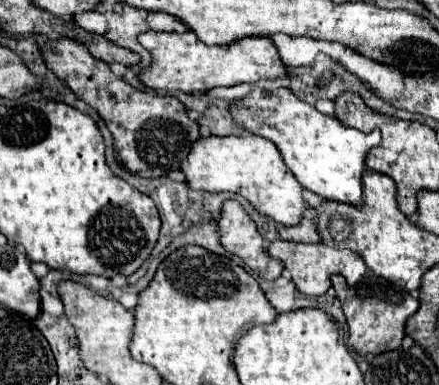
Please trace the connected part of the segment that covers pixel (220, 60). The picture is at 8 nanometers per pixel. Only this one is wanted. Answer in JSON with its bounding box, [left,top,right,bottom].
[138,32,288,94]

